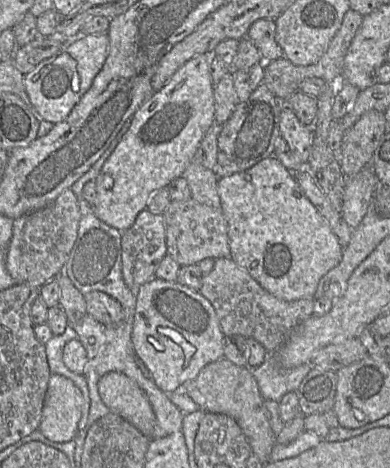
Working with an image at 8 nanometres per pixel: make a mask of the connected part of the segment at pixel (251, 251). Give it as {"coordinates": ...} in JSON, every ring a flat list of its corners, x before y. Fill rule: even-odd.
{"coordinates":[[270,156,245,171,219,178,218,194,228,225,230,258,275,297,284,301,312,299,321,277,341,261,343,247,327,220,306,197,293,173,275,156]]}

